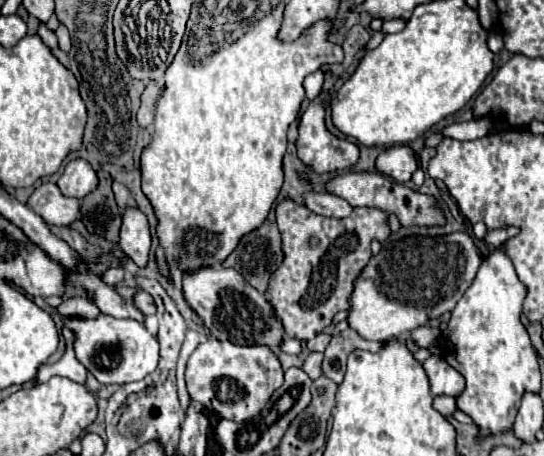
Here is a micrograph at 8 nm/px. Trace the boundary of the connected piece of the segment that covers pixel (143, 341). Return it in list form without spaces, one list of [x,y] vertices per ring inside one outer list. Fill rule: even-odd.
[[[98,314],[96,318],[82,318],[82,316],[66,316],[64,318],[64,326],[74,332],[74,354],[78,358],[80,364],[86,366],[86,370],[90,370],[98,382],[102,384],[126,384],[126,382],[136,382],[142,380],[144,376],[148,376],[150,372],[156,370],[158,366],[158,338],[152,336],[146,326],[138,320],[132,318],[114,318],[108,314]],[[86,346],[112,346],[112,350],[120,352],[120,362],[118,368],[112,370],[100,370],[96,364],[94,368],[90,368],[92,358],[86,358]]]

